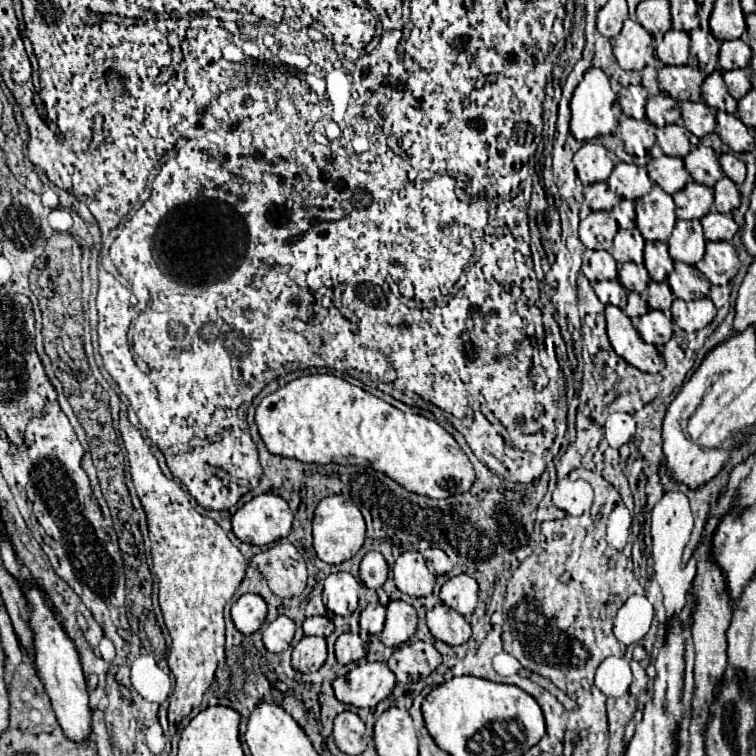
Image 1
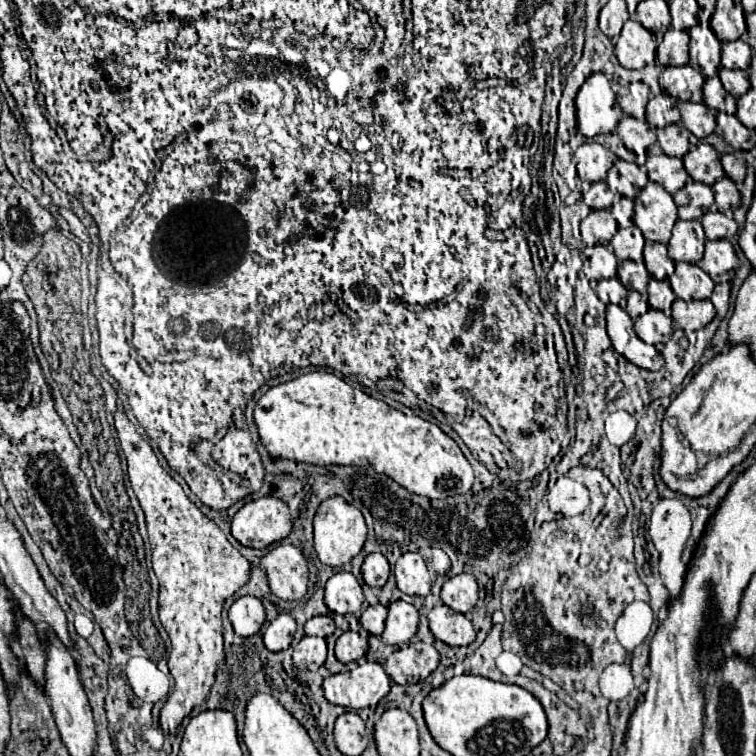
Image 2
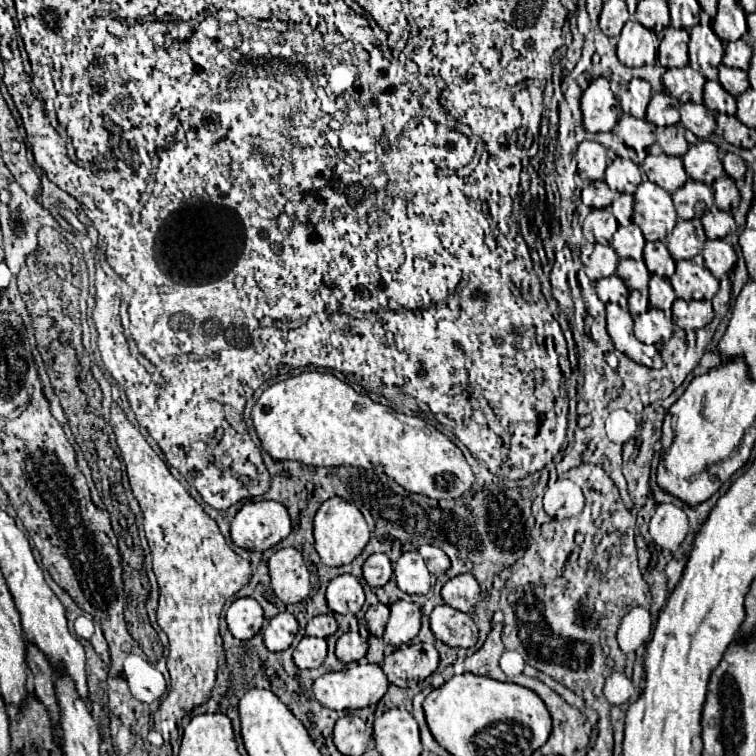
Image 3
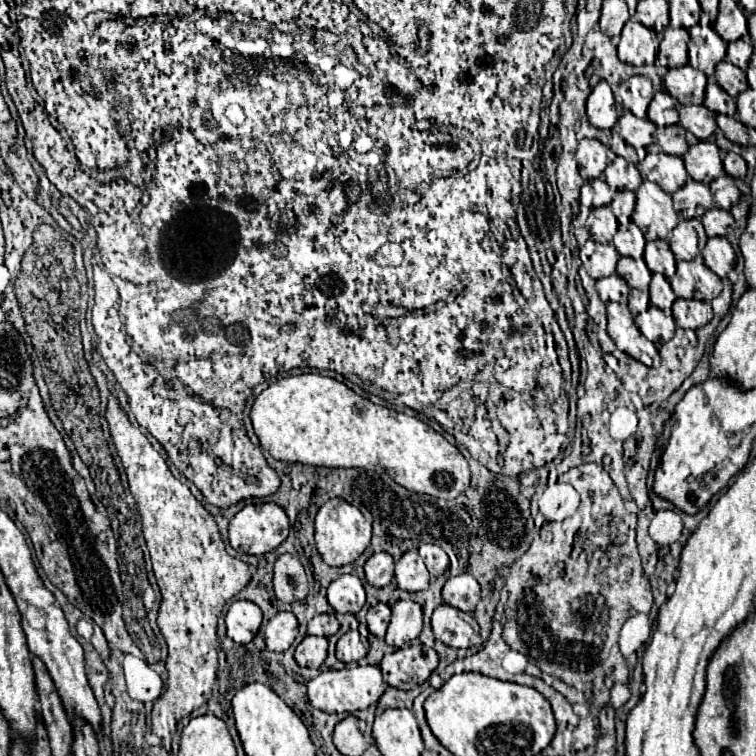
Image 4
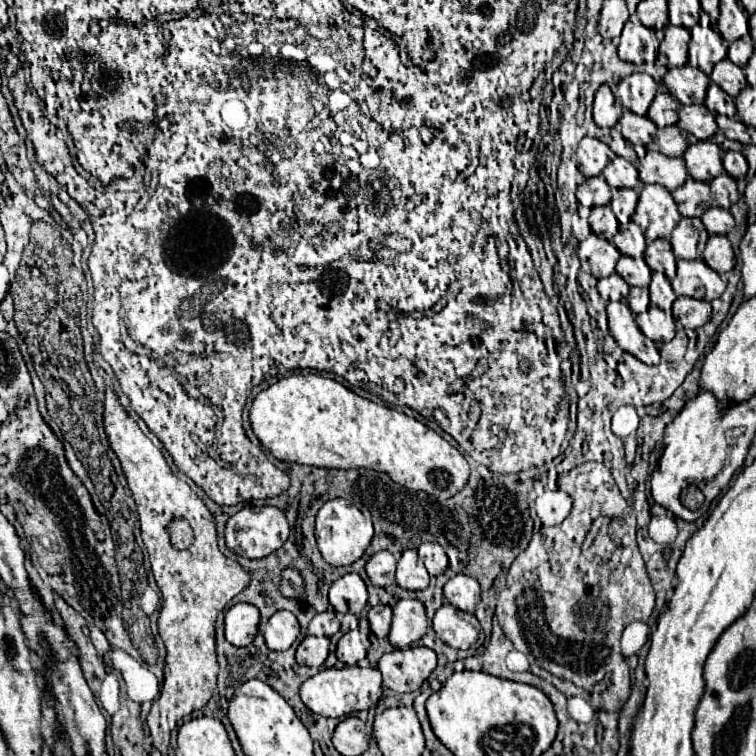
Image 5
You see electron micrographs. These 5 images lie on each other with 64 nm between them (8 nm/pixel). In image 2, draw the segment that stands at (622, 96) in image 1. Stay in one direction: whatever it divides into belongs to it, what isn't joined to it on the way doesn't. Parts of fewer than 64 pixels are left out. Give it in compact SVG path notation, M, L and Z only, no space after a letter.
M632 82L618 92L618 104L624 114L634 118L645 119L646 104L650 100L650 88L644 82Z

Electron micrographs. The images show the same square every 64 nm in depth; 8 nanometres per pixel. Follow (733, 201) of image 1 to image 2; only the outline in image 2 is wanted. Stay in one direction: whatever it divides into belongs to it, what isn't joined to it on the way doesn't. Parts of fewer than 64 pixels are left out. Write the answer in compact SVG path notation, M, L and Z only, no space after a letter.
M720 178L720 182L716 182L712 186L714 194L716 194L716 208L720 212L728 212L728 210L736 210L740 206L740 192L736 188L736 184L730 178Z

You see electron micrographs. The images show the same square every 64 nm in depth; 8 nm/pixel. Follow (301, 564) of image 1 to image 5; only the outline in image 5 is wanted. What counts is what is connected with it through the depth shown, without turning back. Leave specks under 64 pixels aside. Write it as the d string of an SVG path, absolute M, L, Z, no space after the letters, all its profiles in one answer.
M288 566L280 572L280 594L284 598L300 598L304 594L304 580L298 568Z

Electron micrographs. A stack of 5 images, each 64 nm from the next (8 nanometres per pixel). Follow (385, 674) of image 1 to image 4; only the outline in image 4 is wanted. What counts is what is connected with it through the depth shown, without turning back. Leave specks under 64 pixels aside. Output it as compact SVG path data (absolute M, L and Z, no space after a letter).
M346 664L344 670L324 670L320 676L308 682L308 698L310 704L318 710L330 714L344 714L354 710L366 710L368 706L376 704L386 690L386 682L382 680L382 672L378 666L370 664Z

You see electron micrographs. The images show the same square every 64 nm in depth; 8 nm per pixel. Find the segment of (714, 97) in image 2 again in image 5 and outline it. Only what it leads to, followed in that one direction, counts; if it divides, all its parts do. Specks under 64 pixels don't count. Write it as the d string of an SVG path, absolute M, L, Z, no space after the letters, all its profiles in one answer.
M714 82L708 86L706 92L706 102L704 106L714 112L714 114L724 114L728 118L732 118L736 114L736 106L734 106L734 98L728 96L720 86L716 86Z

